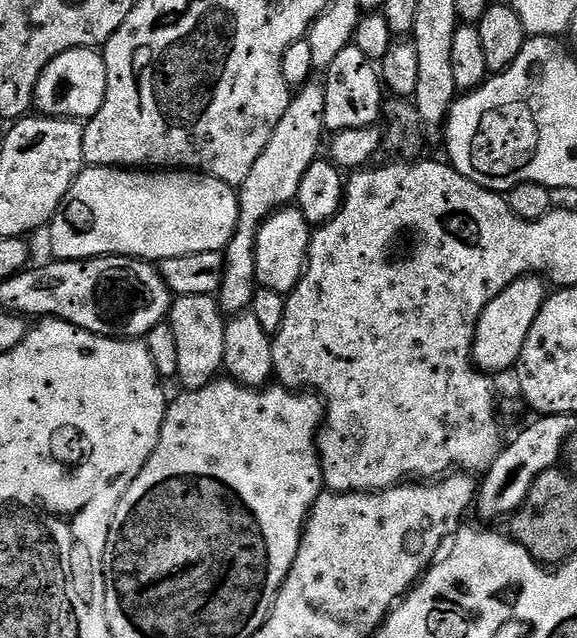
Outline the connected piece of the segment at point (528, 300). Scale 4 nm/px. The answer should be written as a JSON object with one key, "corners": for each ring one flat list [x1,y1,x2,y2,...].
{"corners":[[530,274,508,284,493,301,483,310,477,319,477,329,473,338,473,362,486,374,505,372,516,365,523,350,523,342,527,342,527,334,531,334,531,326,545,305,547,284,540,275]]}

